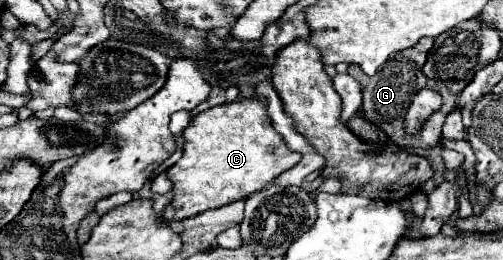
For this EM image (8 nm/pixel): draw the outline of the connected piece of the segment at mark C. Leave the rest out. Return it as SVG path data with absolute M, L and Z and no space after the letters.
M237 99L201 111L183 131L183 157L167 169L173 181L173 201L163 211L165 221L181 221L203 211L249 197L273 183L283 171L299 163L301 153L291 151L275 131L265 99Z

